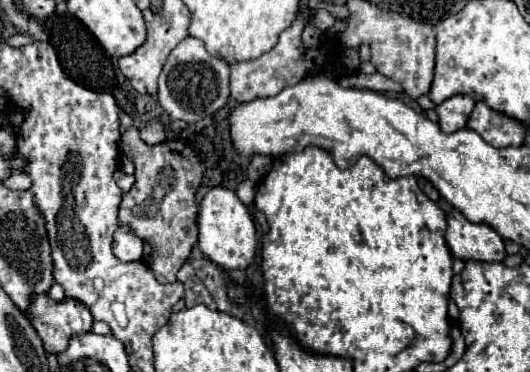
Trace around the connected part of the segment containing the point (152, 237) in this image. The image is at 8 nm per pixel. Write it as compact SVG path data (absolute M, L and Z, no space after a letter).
M128 128L120 138L120 150L134 162L134 186L124 194L118 210L118 224L128 226L138 238L152 246L150 268L158 282L170 284L176 280L178 268L188 260L192 246L198 240L198 202L196 194L202 186L206 160L184 140L164 140L160 144L146 144L138 128Z

